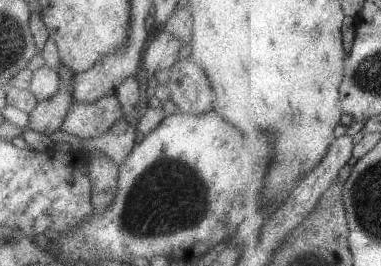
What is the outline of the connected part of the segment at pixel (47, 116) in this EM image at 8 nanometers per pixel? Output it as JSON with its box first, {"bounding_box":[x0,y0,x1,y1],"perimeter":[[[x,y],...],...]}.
{"bounding_box":[28,64,72,136],"perimeter":[[[60,64],[58,67],[60,87],[54,95],[47,100],[39,101],[28,114],[28,127],[41,135],[50,136],[61,129],[62,121],[72,103],[70,97],[70,85],[72,85],[72,71]]]}

